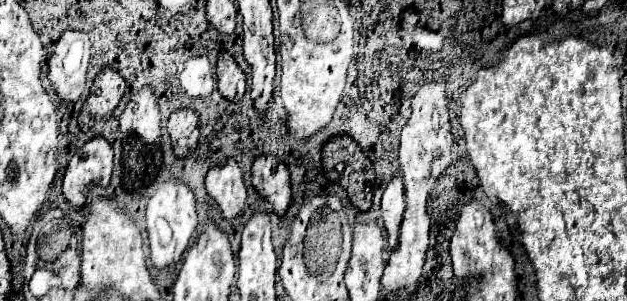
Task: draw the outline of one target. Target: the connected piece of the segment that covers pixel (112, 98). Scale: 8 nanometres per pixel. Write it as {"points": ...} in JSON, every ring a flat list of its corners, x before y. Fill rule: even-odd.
{"points":[[105,66,93,82,93,90,95,90,95,94,87,96,87,100,83,102,81,114,79,114,79,128,83,132,89,130,93,118,111,116,113,108,119,104,119,100,123,96,125,80,121,78,121,74,115,68]]}

